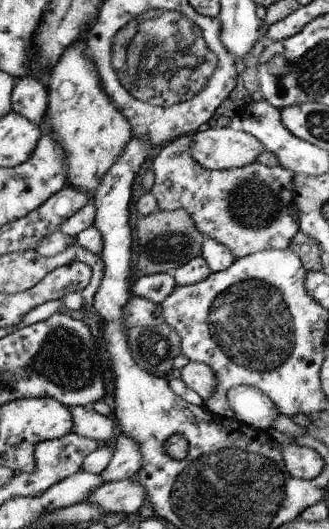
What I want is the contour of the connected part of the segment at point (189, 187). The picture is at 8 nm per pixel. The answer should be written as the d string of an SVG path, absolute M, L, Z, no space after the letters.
M195 134L184 135L169 142L169 144L162 146L162 150L159 151L159 155L153 157L153 173L155 174L155 180L152 187L151 193L155 196L158 201L158 207L161 210L173 211L178 209L184 209L190 212L190 216L198 227L198 230L206 238L211 238L216 242L222 243L226 248L231 250L231 253L236 257L245 258L246 255L260 252L261 250L285 250L290 246L290 243L294 239L294 235L300 230L298 220L298 208L294 204L294 171L289 168L268 167L260 162L253 162L252 164L243 166L242 168L226 169L226 170L212 170L211 168L203 167L193 156L188 143L192 141Z

